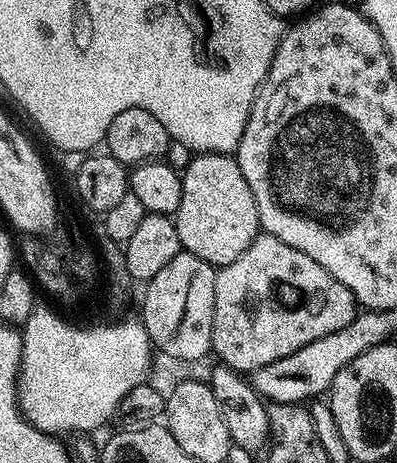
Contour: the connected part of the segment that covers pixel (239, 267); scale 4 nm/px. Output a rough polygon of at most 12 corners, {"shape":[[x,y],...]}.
{"shape":[[262,231],[215,272],[212,353],[250,375],[355,315]]}

